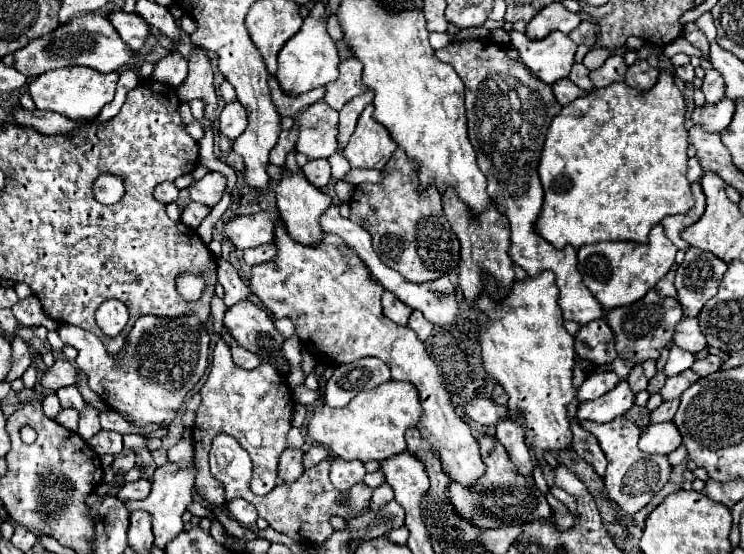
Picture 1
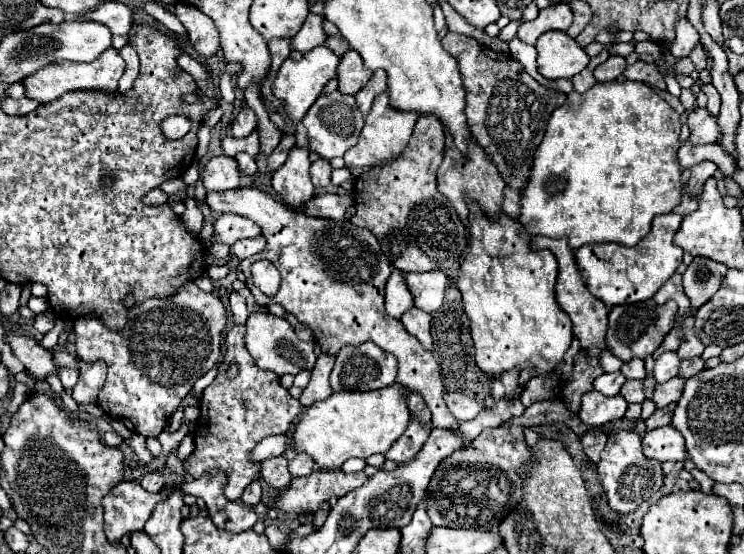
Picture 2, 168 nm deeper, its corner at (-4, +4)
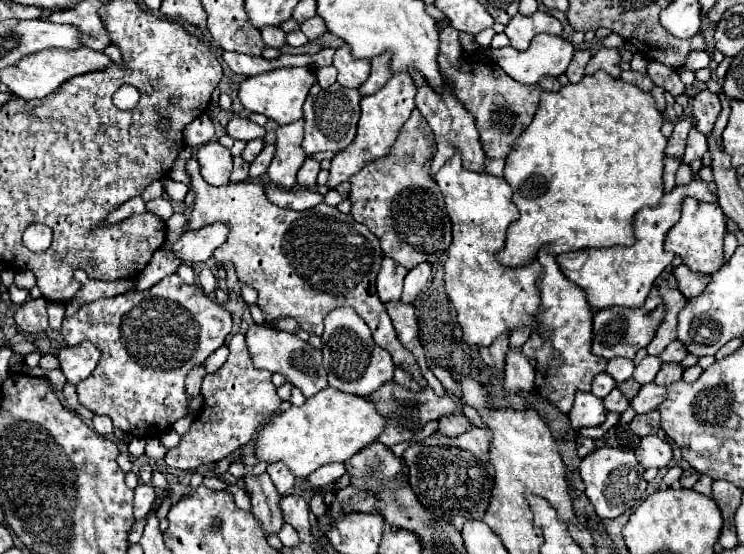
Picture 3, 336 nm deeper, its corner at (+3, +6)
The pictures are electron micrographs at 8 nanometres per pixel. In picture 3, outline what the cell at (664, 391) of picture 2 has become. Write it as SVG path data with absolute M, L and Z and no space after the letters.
M650 382L650 384L644 384L640 392L630 400L630 406L634 408L636 414L648 414L664 402L664 396L666 396L666 388Z

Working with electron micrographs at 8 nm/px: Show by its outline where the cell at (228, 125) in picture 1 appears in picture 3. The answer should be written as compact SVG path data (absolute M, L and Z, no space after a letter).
M234 116L234 118L228 122L226 132L228 132L232 138L242 140L242 142L250 142L250 140L254 140L254 138L264 138L264 134L266 134L266 130L264 130L262 126L254 124L254 122L248 120L248 118L238 118L238 116Z

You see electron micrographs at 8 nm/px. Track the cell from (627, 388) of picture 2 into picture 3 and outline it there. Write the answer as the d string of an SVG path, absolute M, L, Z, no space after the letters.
M614 388L602 402L608 412L616 412L616 414L622 414L630 406L630 400L618 388Z

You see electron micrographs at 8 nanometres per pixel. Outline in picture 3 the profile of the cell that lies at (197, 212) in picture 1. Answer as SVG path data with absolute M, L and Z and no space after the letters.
M193 157L185 168L194 192L194 206L186 230L200 230L214 222L230 228L228 240L214 250L213 257L218 262L232 262L240 282L258 290L258 308L264 312L268 324L290 316L304 332L320 336L324 316L334 308L350 306L370 326L374 342L390 352L394 364L406 368L422 386L428 386L420 368L416 368L414 356L396 340L386 308L376 294L374 282L380 270L382 250L378 238L364 224L328 204L318 204L304 212L276 208L264 196L264 188L252 182L210 186L202 180L199 163Z

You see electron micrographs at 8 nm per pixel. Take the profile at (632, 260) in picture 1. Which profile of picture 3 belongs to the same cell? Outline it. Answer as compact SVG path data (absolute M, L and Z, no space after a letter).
M698 178L684 186L676 186L672 192L664 194L656 208L642 208L634 216L634 244L632 246L612 246L612 248L584 248L580 252L560 254L556 262L562 274L586 292L586 300L592 312L604 308L640 308L660 272L672 262L674 254L664 250L664 238L668 230L680 218L680 206L686 196L702 196L702 202L716 202L718 194Z

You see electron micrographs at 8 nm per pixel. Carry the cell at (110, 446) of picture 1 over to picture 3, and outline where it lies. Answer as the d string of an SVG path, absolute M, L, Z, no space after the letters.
M94 416L92 418L92 424L94 424L94 430L98 432L98 434L102 434L102 436L112 436L112 432L114 432L114 426L112 426L112 420L108 418L108 416Z

